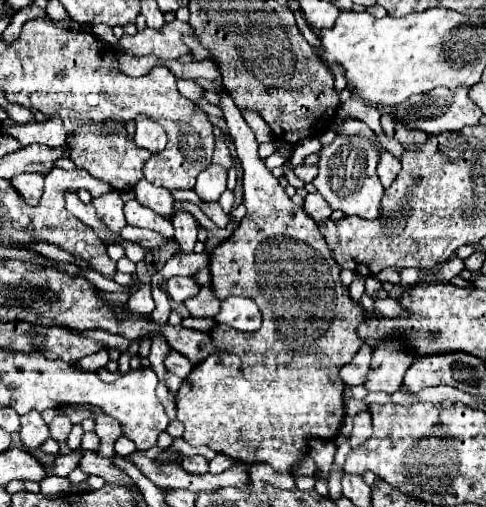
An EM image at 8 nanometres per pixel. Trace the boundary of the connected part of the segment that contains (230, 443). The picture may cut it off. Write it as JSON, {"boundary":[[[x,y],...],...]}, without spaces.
{"boundary":[[[220,80],[212,82],[218,92],[220,92],[220,102],[218,108],[222,110],[222,116],[228,124],[228,134],[234,140],[238,158],[242,162],[244,168],[244,206],[246,206],[246,216],[244,220],[238,224],[238,228],[232,232],[232,236],[228,240],[224,240],[222,244],[218,244],[212,252],[210,252],[210,276],[212,276],[212,290],[214,294],[218,294],[218,298],[228,298],[228,296],[246,296],[252,298],[260,312],[262,312],[262,328],[256,332],[240,332],[236,328],[230,326],[214,326],[210,330],[210,338],[216,346],[216,352],[210,354],[204,362],[196,364],[196,368],[188,374],[188,378],[182,382],[178,394],[176,394],[176,406],[178,406],[178,420],[184,424],[184,440],[192,446],[208,446],[218,454],[226,454],[234,460],[246,462],[246,464],[258,464],[258,462],[266,462],[270,464],[274,470],[278,472],[292,472],[294,464],[298,464],[304,454],[308,454],[308,436],[316,436],[318,440],[332,440],[338,436],[340,432],[340,424],[344,420],[344,402],[342,402],[342,380],[338,378],[338,366],[350,362],[350,358],[354,358],[354,354],[358,352],[358,348],[362,346],[362,340],[356,334],[356,328],[362,324],[362,306],[352,302],[348,296],[348,288],[342,286],[340,282],[340,270],[338,264],[334,262],[334,258],[330,258],[330,252],[326,250],[326,240],[322,238],[316,222],[304,212],[304,208],[294,206],[290,196],[284,192],[284,186],[272,176],[272,172],[264,166],[264,160],[258,156],[258,142],[254,138],[252,128],[246,124],[246,120],[242,118],[240,108],[234,104],[234,100],[224,94],[224,86]]]}

